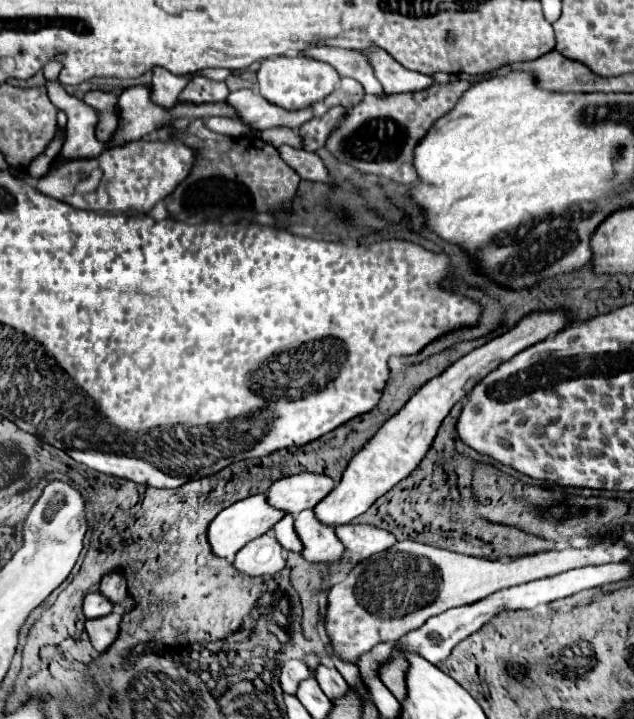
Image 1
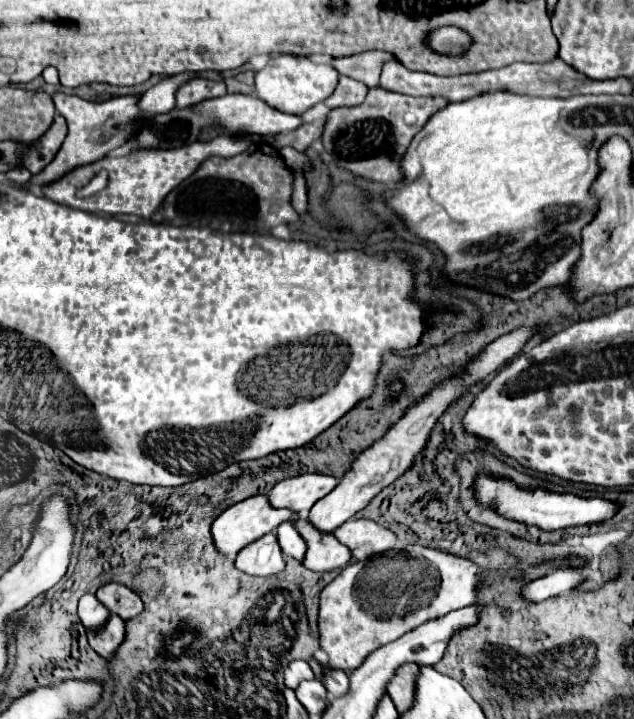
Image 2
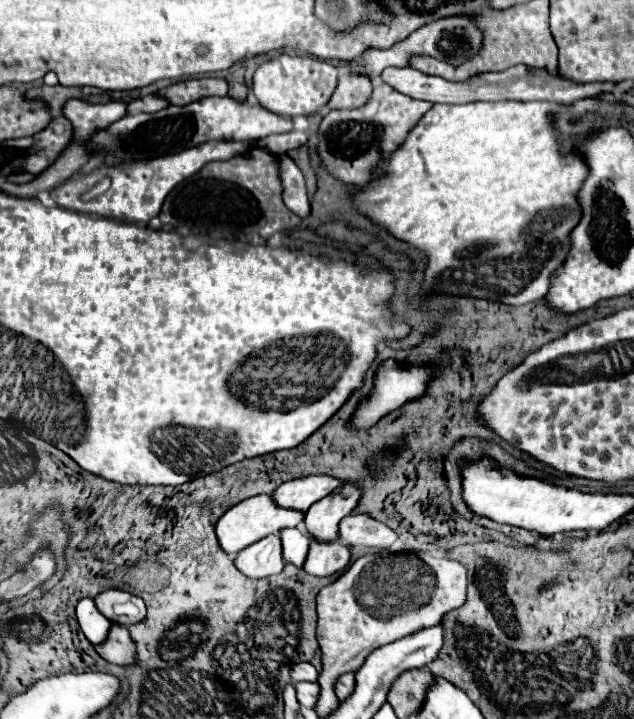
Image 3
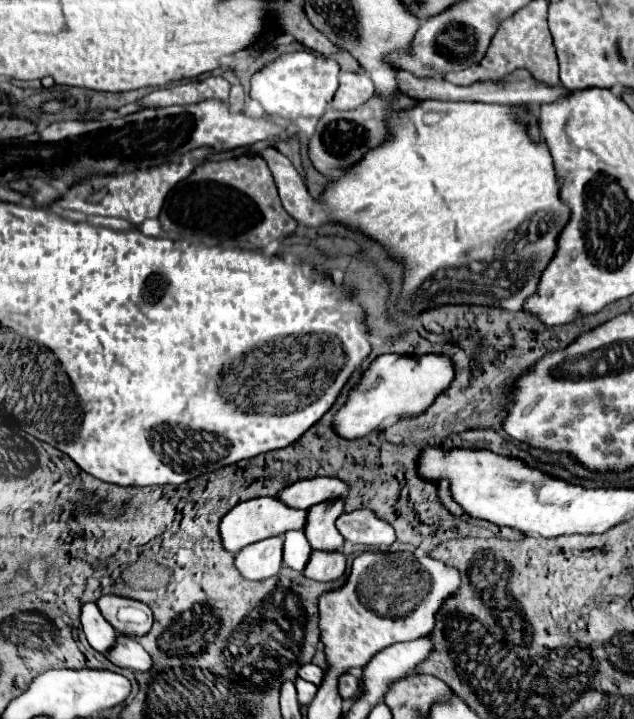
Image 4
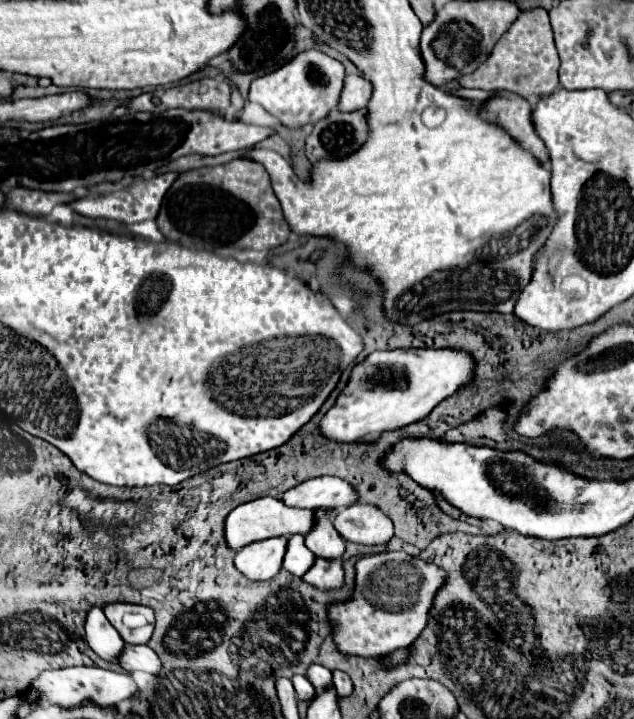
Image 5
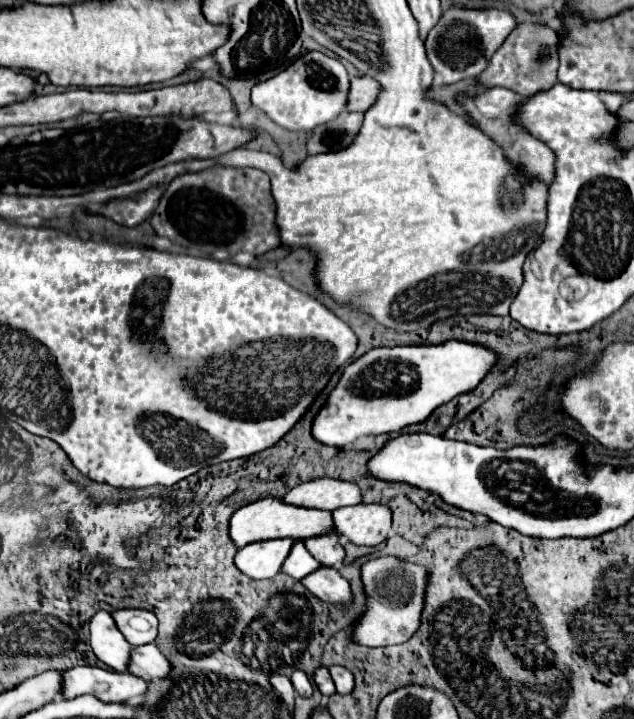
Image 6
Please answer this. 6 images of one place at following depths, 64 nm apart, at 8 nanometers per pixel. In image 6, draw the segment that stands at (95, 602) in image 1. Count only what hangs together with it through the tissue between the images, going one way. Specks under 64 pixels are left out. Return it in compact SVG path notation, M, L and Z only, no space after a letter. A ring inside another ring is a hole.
M98 610L90 618L90 646L96 658L106 666L116 672L126 672L132 646L128 644L128 640L124 640L124 636L120 636L120 630L116 628L116 624L112 624L112 616L108 616L108 612L104 610Z

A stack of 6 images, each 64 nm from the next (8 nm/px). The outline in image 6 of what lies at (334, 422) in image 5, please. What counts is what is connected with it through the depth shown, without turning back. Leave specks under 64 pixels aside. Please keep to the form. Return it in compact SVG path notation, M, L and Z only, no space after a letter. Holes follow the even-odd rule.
M458 340L438 346L374 348L346 366L326 406L314 418L312 436L322 444L346 448L360 436L388 434L422 422L440 404L476 388L494 362L496 356L486 348Z

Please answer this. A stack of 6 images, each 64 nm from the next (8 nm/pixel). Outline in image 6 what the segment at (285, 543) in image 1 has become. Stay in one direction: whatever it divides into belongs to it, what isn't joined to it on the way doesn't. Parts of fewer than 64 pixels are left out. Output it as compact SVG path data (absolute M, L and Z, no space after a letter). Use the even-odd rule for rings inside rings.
M294 540L292 550L290 550L288 558L284 560L282 570L284 570L286 574L290 574L292 578L302 580L302 578L308 576L310 572L314 572L318 566L320 566L320 562L306 550L304 542L302 542L302 540Z

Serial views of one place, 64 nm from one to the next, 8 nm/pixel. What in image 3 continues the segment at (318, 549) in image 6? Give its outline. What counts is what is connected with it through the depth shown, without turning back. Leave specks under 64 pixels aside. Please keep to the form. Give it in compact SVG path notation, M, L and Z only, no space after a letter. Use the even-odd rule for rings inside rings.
M342 482L336 492L306 512L306 530L316 540L338 540L338 524L358 506L362 490L352 482Z

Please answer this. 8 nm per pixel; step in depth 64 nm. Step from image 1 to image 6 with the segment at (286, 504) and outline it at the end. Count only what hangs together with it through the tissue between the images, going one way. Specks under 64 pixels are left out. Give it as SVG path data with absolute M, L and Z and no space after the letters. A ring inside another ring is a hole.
M316 478L292 488L286 494L286 504L302 508L318 508L334 512L344 506L354 506L362 502L360 488L352 482L336 478Z

